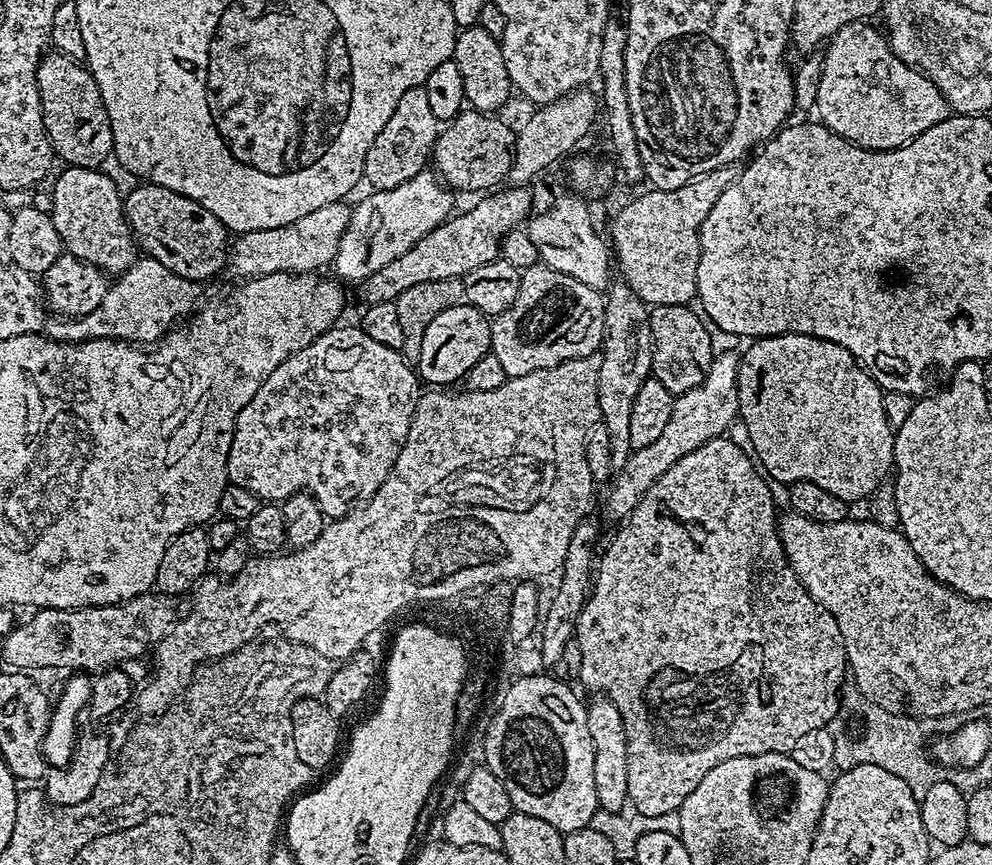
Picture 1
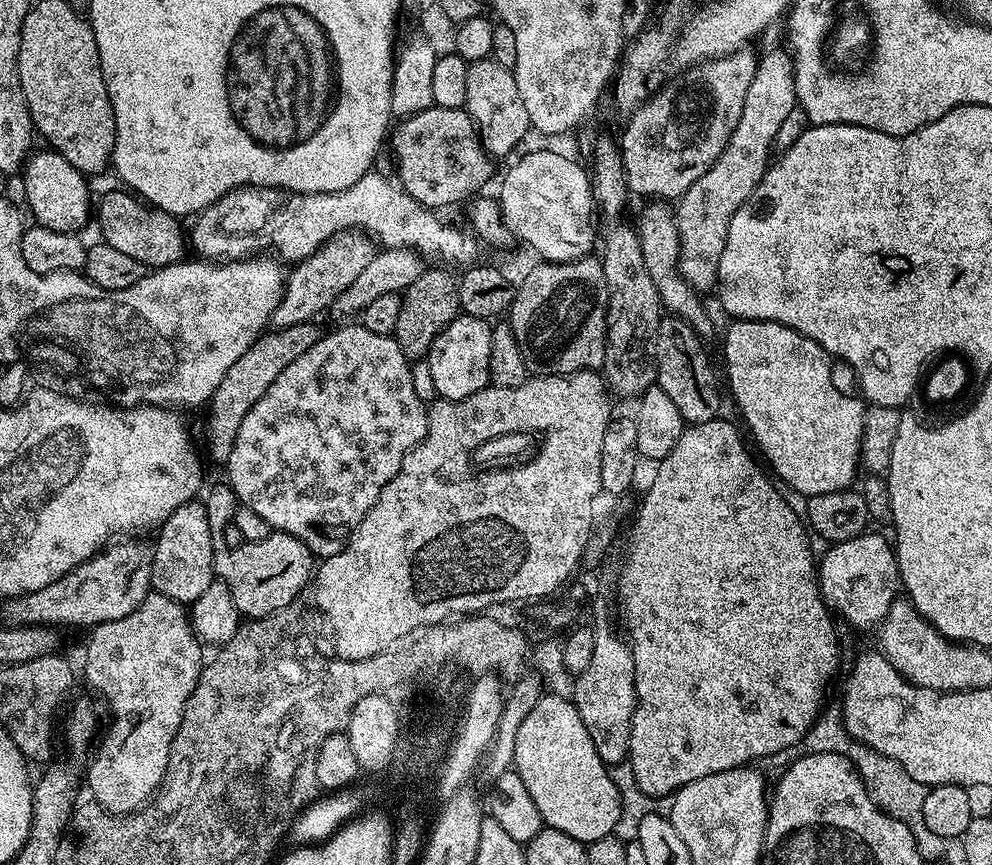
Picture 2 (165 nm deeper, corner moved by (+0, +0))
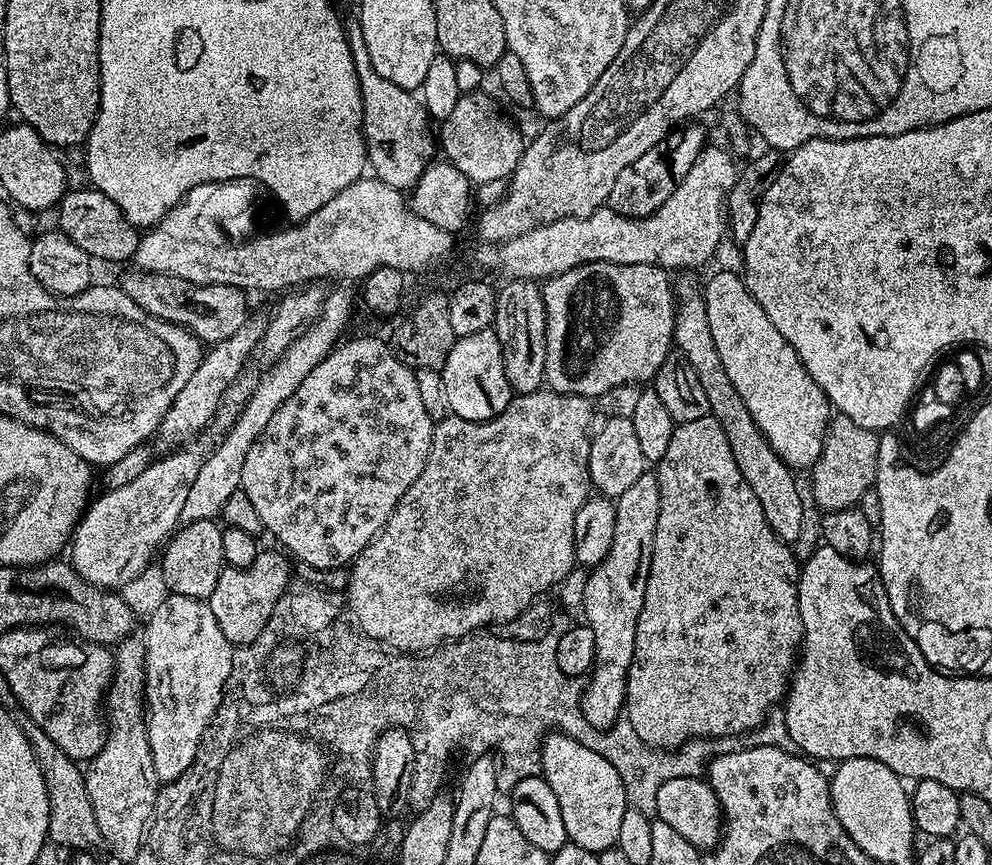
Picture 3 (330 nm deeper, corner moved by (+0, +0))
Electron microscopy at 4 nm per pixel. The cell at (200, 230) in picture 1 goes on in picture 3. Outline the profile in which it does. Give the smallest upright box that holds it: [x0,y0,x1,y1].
[58,186,141,261]

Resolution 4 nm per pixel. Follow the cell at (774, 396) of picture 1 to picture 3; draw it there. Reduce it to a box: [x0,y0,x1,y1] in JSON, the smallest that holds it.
[703,272,830,470]

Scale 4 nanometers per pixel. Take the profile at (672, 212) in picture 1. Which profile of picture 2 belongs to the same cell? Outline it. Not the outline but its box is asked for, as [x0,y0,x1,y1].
[674,48,798,294]

